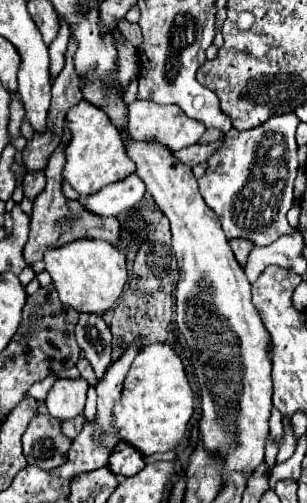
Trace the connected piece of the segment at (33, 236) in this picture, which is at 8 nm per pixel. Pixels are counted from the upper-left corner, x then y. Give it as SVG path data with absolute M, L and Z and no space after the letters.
M65 130L63 144L51 154L51 158L47 162L47 168L45 168L45 178L47 178L45 190L33 202L29 240L27 240L25 248L23 248L23 258L25 258L27 264L35 264L35 262L43 260L45 250L59 248L59 246L69 244L69 242L79 240L79 238L101 238L101 240L111 242L111 244L117 244L117 240L119 240L119 222L117 222L117 218L113 218L113 216L109 216L109 218L95 216L95 214L83 210L83 206L77 200L67 200L63 196L63 192L61 192L61 184L63 184L61 170L63 170L63 164L65 164L63 150L65 150L67 138L69 138L69 134Z

